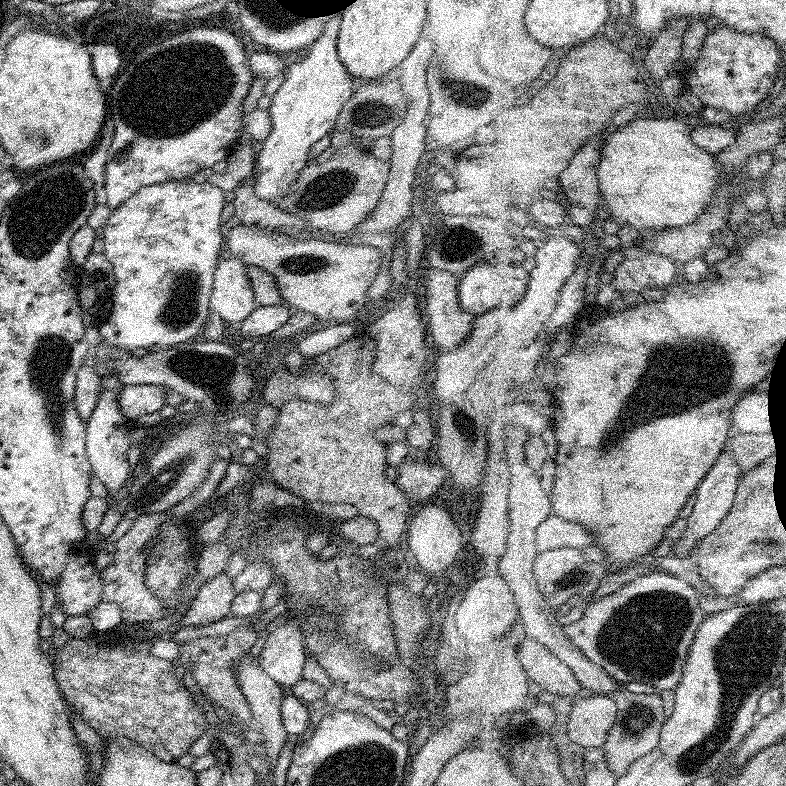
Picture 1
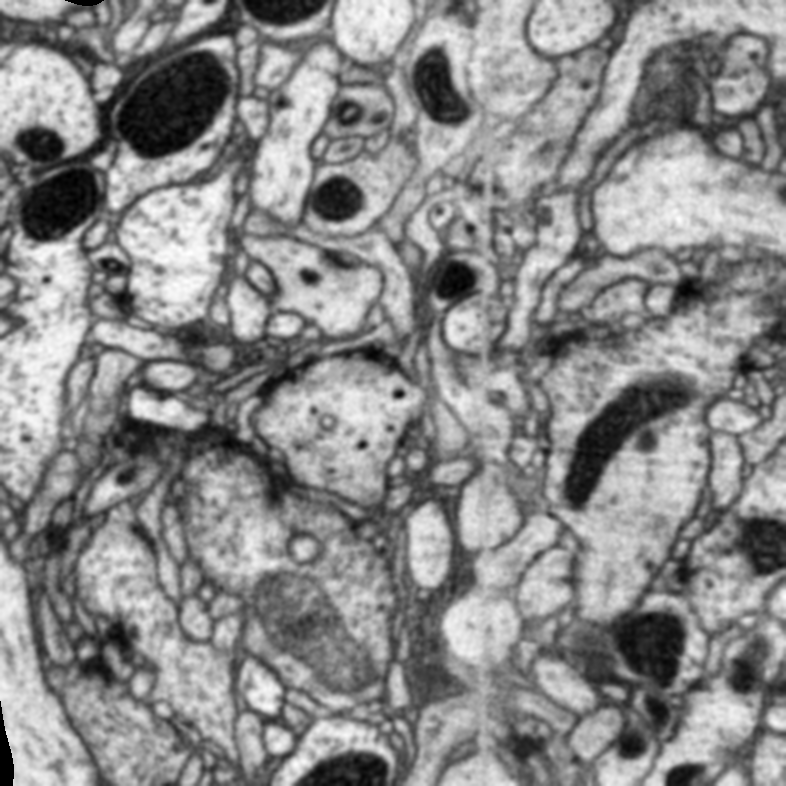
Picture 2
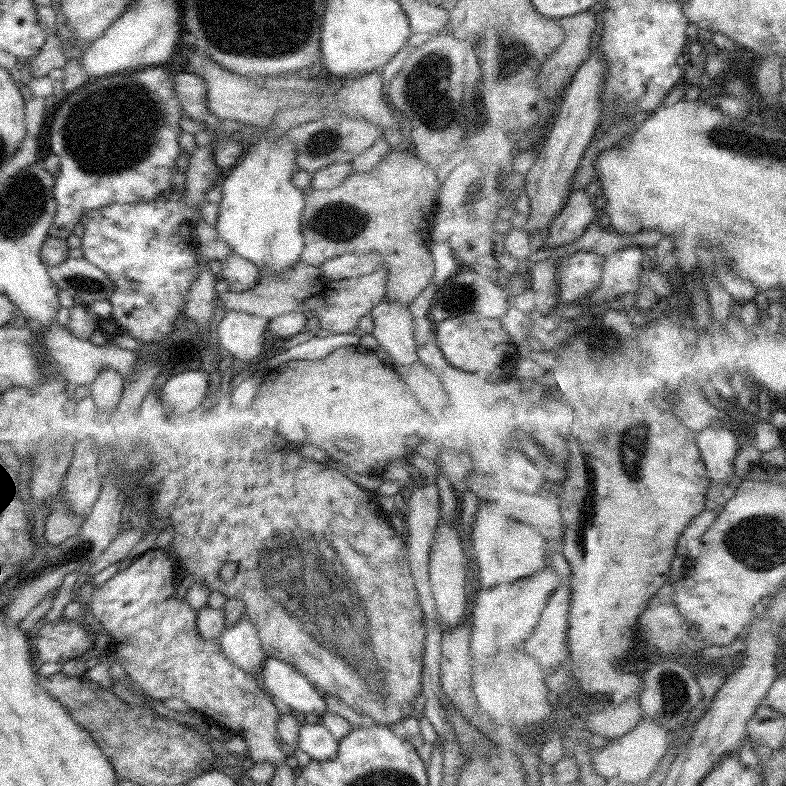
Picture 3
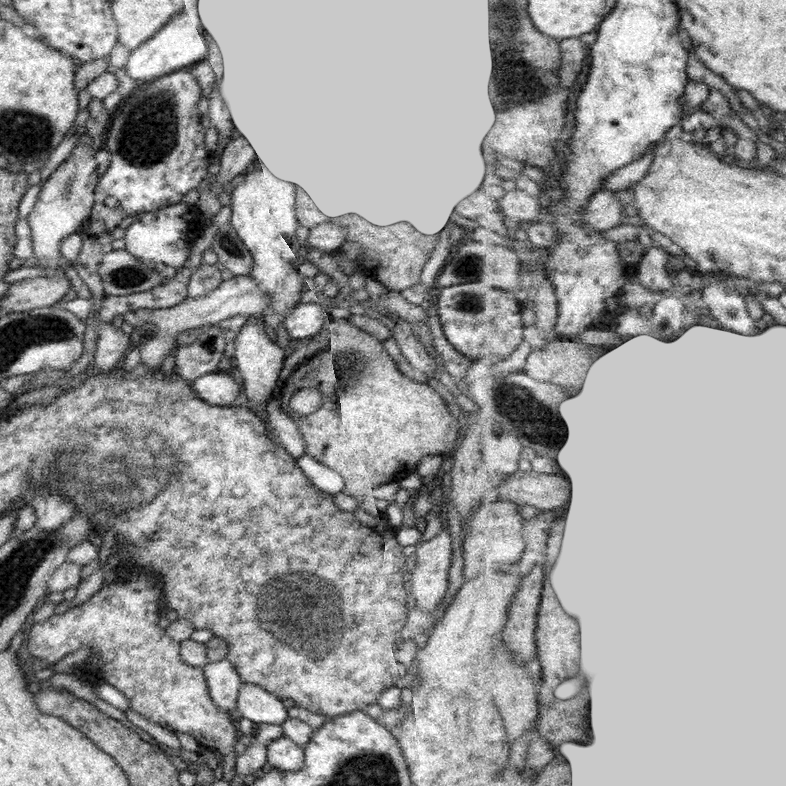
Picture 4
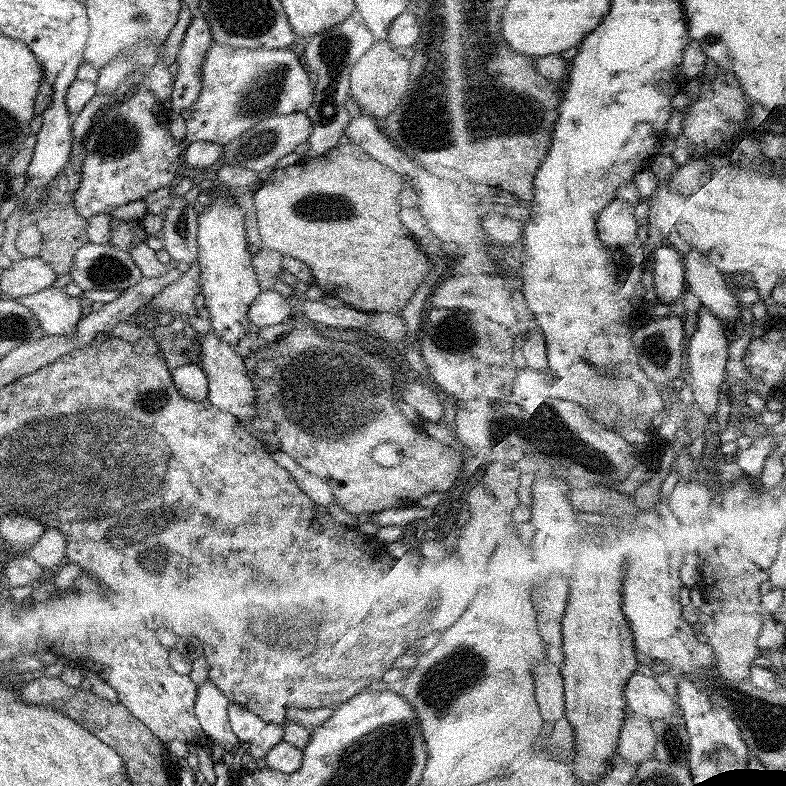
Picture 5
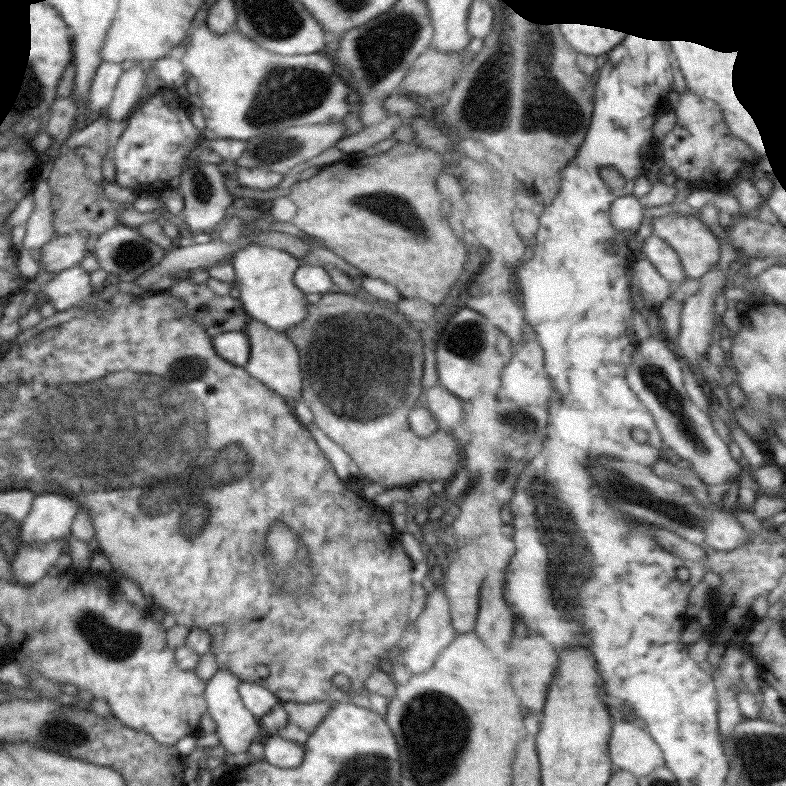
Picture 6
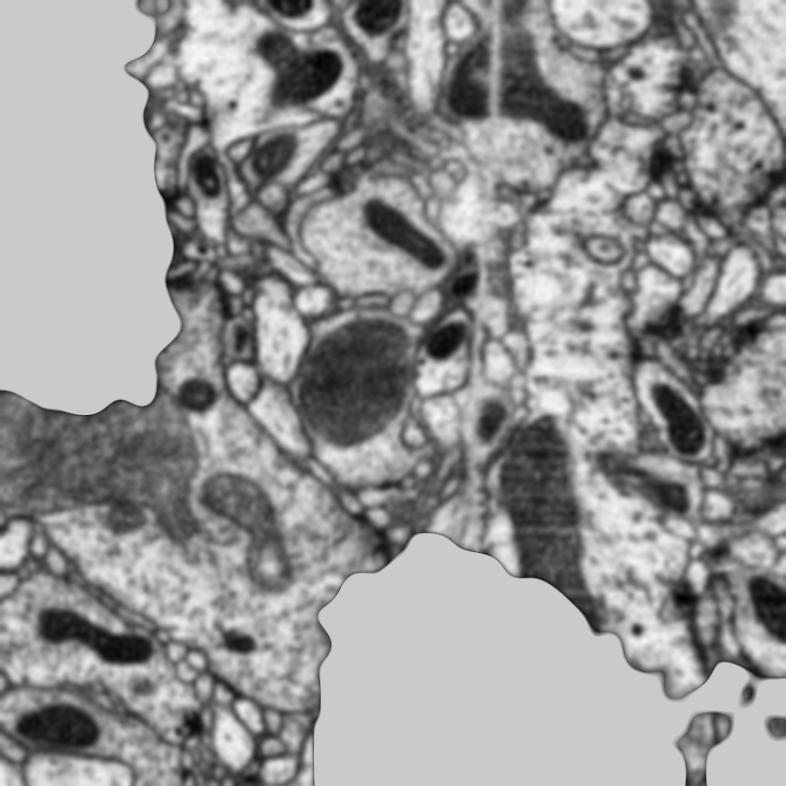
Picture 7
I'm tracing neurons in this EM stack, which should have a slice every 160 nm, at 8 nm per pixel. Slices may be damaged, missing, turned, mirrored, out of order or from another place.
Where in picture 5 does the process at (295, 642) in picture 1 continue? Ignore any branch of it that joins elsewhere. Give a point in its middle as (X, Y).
(245, 725)

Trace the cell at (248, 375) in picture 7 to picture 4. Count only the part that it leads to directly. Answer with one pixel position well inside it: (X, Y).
(217, 389)

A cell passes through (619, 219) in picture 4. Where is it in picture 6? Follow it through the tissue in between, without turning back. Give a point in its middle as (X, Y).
(627, 214)

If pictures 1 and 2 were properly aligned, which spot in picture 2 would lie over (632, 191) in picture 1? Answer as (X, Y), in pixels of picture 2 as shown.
(612, 209)

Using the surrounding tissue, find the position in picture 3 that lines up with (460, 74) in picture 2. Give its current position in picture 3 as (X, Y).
(463, 84)

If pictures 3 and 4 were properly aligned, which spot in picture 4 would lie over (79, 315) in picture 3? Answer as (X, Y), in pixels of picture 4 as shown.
(96, 307)

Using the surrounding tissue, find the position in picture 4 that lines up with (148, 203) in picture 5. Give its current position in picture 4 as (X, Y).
(184, 206)

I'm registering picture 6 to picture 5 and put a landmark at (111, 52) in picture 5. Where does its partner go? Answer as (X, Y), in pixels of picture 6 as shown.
(138, 32)

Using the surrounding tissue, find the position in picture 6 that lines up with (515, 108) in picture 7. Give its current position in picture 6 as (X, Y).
(533, 111)

